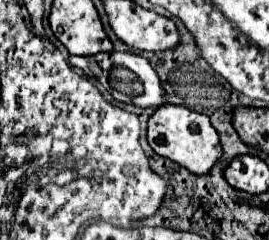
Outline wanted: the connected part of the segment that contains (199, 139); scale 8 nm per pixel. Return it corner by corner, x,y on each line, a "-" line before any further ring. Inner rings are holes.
163,104
159,106
147,122
147,140
149,146
163,158
177,162
179,166
191,170
193,174
209,174
211,166
221,156
219,136
213,130
209,118
205,114
197,114
185,106

